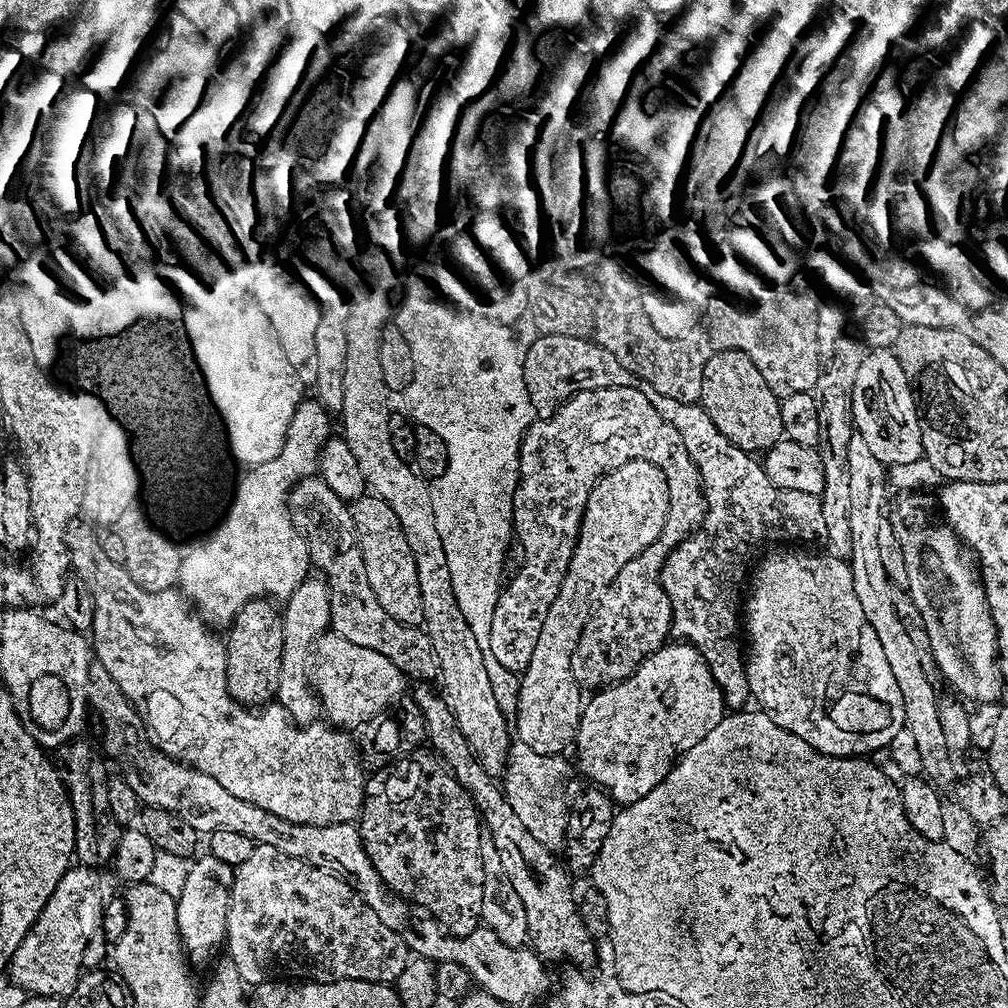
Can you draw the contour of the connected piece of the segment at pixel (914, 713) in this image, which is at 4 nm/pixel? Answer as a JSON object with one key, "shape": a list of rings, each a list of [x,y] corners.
{"shape":[[[853,431],[849,442],[849,524],[852,530],[851,554],[849,568],[851,581],[854,583],[854,594],[861,603],[862,612],[866,615],[867,624],[872,626],[878,642],[885,651],[886,662],[894,676],[895,685],[902,694],[905,727],[913,733],[919,753],[922,757],[923,773],[927,779],[934,781],[939,789],[951,787],[958,778],[955,759],[950,756],[943,737],[942,722],[938,717],[939,695],[926,674],[925,659],[914,647],[914,642],[903,629],[897,611],[894,610],[894,588],[888,575],[882,568],[878,555],[876,531],[884,518],[880,508],[880,487],[886,484],[886,466],[874,458],[870,446],[862,434]]]}

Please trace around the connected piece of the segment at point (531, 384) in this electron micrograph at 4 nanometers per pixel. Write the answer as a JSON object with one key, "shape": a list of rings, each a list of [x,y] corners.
{"shape":[[[566,334],[537,335],[532,345],[523,349],[524,381],[530,394],[533,413],[551,414],[580,391],[604,387],[641,387],[640,379],[591,339]]]}

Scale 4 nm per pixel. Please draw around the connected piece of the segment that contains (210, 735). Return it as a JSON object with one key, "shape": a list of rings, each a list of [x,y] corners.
{"shape":[[[73,522],[69,525],[65,532],[65,542],[69,550],[71,571],[79,580],[86,582],[86,586],[90,590],[90,598],[94,598],[94,622],[90,629],[91,649],[102,662],[102,666],[106,666],[106,674],[110,674],[110,678],[114,678],[114,682],[118,684],[122,694],[126,696],[137,710],[145,710],[144,708],[184,708],[184,721],[180,724],[180,733],[166,745],[167,751],[172,754],[179,754],[182,757],[183,763],[196,768],[199,772],[205,772],[210,778],[214,778],[214,782],[219,782],[222,786],[226,786],[226,790],[229,790],[230,794],[234,795],[234,798],[242,798],[242,802],[250,802],[260,809],[269,810],[284,821],[302,825],[344,824],[355,821],[359,817],[360,808],[363,804],[366,776],[365,773],[362,774],[362,768],[358,762],[354,744],[349,738],[351,735],[335,730],[322,722],[305,726],[293,724],[288,718],[288,712],[285,711],[279,702],[265,704],[260,711],[237,704],[234,697],[228,692],[228,683],[226,682],[225,641],[223,639],[215,640],[211,636],[213,633],[206,630],[205,625],[201,623],[199,617],[190,607],[189,601],[184,599],[176,588],[167,588],[161,592],[142,590],[142,586],[138,586],[134,582],[134,578],[130,578],[125,565],[118,562],[110,562],[110,558],[106,558],[106,554],[100,545],[100,536],[98,532],[95,532],[97,529],[91,523],[80,523]]]}

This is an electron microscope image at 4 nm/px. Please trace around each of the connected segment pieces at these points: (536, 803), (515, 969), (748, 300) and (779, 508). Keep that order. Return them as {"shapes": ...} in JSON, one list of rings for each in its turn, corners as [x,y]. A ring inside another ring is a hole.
{"shapes":[[[[516,742],[509,747],[506,771],[502,776],[503,794],[510,802],[514,814],[518,814],[522,826],[526,826],[526,830],[530,830],[530,834],[534,834],[534,838],[538,838],[538,842],[542,842],[542,846],[553,850],[564,848],[568,817],[564,812],[559,812],[558,802],[548,802],[550,798],[546,794],[554,782],[562,782],[565,779],[562,761],[563,759],[555,756],[538,754],[534,750],[530,750],[530,746]],[[538,772],[540,772],[540,780],[538,780]]],[[[435,922],[429,924],[425,936],[420,932],[407,933],[409,953],[433,962],[458,962],[458,966],[465,968],[483,991],[489,992],[506,1006],[528,1004],[547,990],[548,976],[544,973],[545,961],[541,960],[531,947],[504,947],[485,926],[476,928],[465,936],[454,936]]],[[[732,254],[717,259],[710,271],[711,279],[718,282],[721,290],[716,288],[706,293],[698,320],[686,332],[676,336],[656,330],[660,340],[680,344],[680,372],[692,376],[692,368],[704,370],[714,354],[734,348],[746,353],[761,371],[770,390],[780,399],[813,391],[820,369],[817,301],[765,282],[760,274]]],[[[653,388],[643,389],[646,398],[666,422],[672,423],[686,451],[693,460],[694,466],[700,472],[700,482],[704,490],[706,507],[704,518],[699,528],[690,536],[686,536],[673,552],[662,561],[659,582],[669,596],[672,607],[671,635],[677,641],[694,646],[699,650],[710,674],[716,679],[721,691],[724,692],[725,701],[732,706],[740,706],[745,699],[749,699],[748,674],[746,671],[746,656],[742,651],[742,644],[736,641],[736,627],[741,627],[742,596],[740,600],[740,587],[744,584],[744,575],[748,572],[748,563],[752,555],[763,546],[767,540],[796,540],[801,536],[805,545],[812,546],[815,540],[824,542],[827,538],[826,521],[822,518],[822,502],[814,494],[802,494],[802,490],[782,490],[770,482],[764,472],[764,465],[755,455],[743,452],[734,446],[710,422],[710,414],[700,407],[699,403],[687,404],[678,402],[674,398],[666,398],[666,394],[658,394]]]]}

